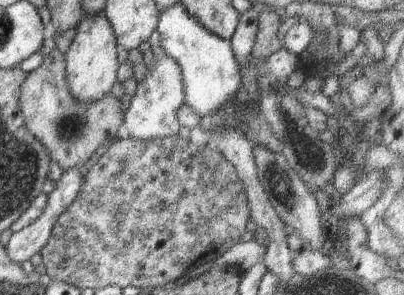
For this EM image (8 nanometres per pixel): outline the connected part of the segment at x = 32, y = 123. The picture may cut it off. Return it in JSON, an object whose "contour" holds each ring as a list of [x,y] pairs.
{"contour":[[[56,48],[53,49],[52,52],[50,52],[50,54],[46,54],[46,56],[44,56],[44,62],[42,62],[42,64],[40,64],[40,66],[38,66],[36,70],[27,74],[26,79],[24,80],[24,83],[22,84],[21,87],[18,105],[21,114],[23,115],[25,124],[27,125],[28,131],[47,149],[50,159],[52,161],[55,161],[61,167],[61,170],[63,172],[73,167],[78,167],[82,169],[86,162],[90,160],[91,156],[96,153],[96,150],[100,148],[100,146],[108,146],[114,140],[118,139],[117,131],[119,130],[122,124],[122,118],[125,109],[124,106],[125,103],[119,102],[118,99],[112,94],[107,95],[106,97],[103,97],[101,100],[98,100],[94,103],[81,104],[80,102],[77,102],[69,94],[68,86],[66,85],[65,82],[65,55],[62,54],[62,52],[59,52]]]}

